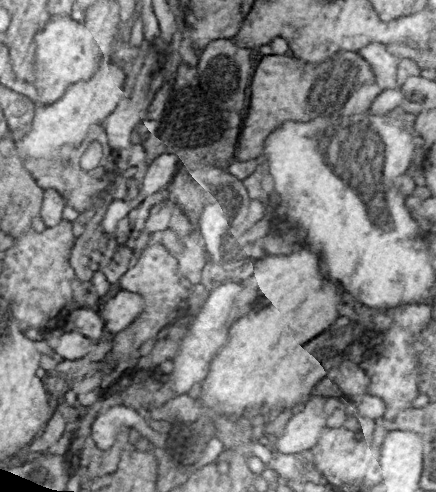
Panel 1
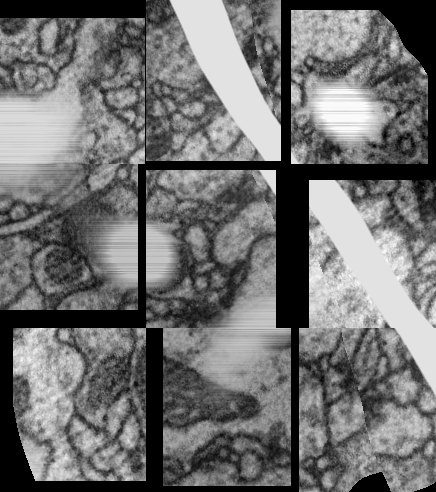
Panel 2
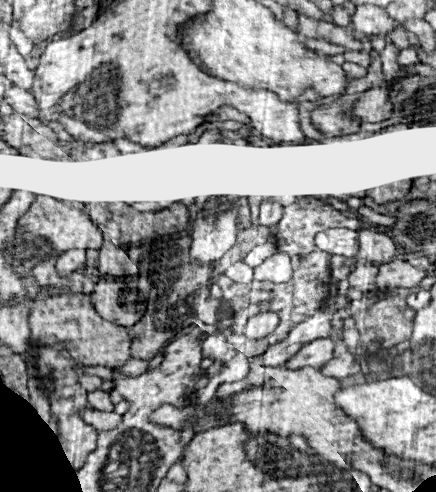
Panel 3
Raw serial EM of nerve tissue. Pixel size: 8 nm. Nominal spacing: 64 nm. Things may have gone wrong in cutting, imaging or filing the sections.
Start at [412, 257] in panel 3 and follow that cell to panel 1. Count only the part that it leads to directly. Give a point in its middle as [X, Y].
[97, 353]

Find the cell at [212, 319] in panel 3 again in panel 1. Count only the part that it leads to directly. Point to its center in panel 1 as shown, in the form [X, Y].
[128, 115]

